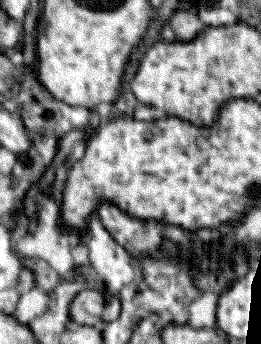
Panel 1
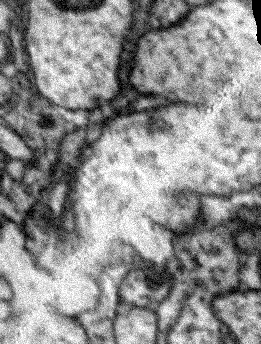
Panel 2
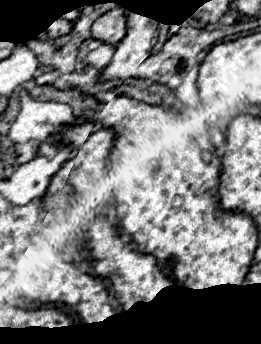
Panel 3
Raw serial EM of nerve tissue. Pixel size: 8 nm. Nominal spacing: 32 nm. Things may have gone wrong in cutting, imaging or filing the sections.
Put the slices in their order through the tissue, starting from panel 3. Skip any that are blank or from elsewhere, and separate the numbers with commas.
3, 1, 2

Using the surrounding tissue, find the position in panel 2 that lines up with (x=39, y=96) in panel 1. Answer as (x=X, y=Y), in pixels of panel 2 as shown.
(x=39, y=105)

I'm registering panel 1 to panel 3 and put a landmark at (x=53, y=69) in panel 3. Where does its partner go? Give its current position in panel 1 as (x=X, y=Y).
(x=8, y=213)

